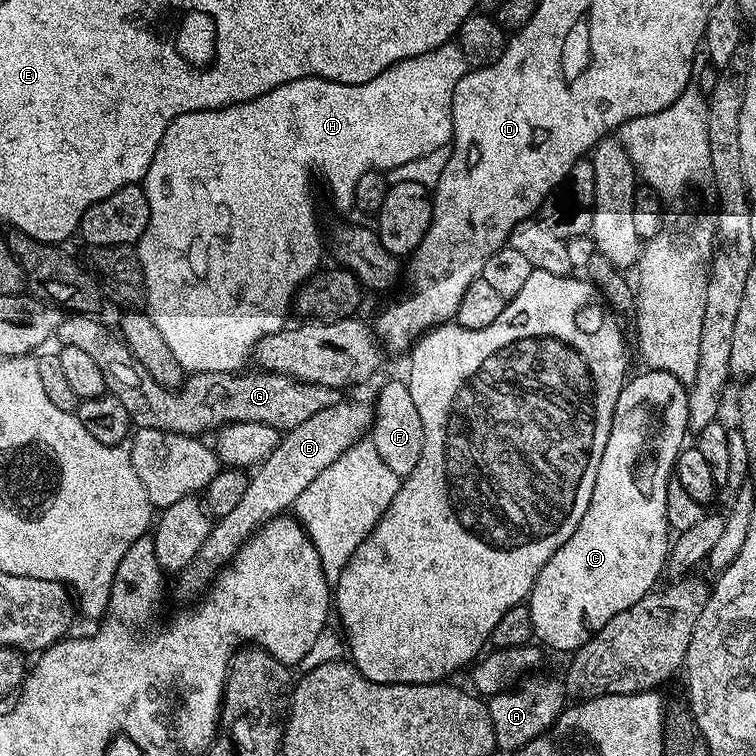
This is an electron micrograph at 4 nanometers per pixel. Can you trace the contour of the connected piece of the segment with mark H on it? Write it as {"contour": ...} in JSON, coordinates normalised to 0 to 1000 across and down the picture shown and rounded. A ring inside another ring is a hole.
{"contour":[[[594,56],[579,61],[574,66],[569,66],[557,74],[548,77],[537,77],[528,79],[521,87],[516,87],[505,98],[500,98],[500,103],[489,103],[489,108],[483,111],[448,111],[440,106],[426,106],[422,103],[409,103],[406,106],[390,106],[389,108],[378,108],[373,114],[368,114],[362,119],[357,119],[352,124],[347,124],[335,132],[327,132],[319,138],[306,138],[302,143],[284,143],[283,146],[272,146],[271,148],[247,148],[241,151],[238,157],[225,161],[225,167],[220,167],[220,177],[214,177],[214,183],[209,188],[209,198],[204,198],[204,209],[196,221],[196,229],[189,235],[196,255],[196,266],[198,267],[198,294],[193,299],[193,304],[187,310],[183,319],[183,337],[185,340],[185,351],[188,352],[188,362],[190,364],[189,380],[196,381],[196,403],[193,411],[196,419],[206,425],[209,431],[209,442],[214,442],[214,447],[220,451],[220,458],[225,458],[225,468],[230,468],[230,474],[243,487],[245,493],[257,492],[315,492],[324,485],[323,481],[337,467],[339,455],[347,452],[347,447],[352,447],[357,442],[370,438],[377,433],[381,418],[381,407],[388,406],[389,393],[397,382],[398,376],[403,376],[413,364],[425,353],[423,337],[431,333],[431,323],[423,319],[423,296],[418,292],[418,270],[413,266],[413,226],[429,228],[429,238],[434,242],[434,249],[439,253],[439,265],[450,275],[466,275],[468,270],[468,246],[474,246],[474,233],[481,228],[496,228],[499,225],[515,225],[513,222],[529,222],[533,217],[540,217],[544,212],[556,212],[560,206],[566,206],[570,201],[577,201],[582,194],[591,192],[598,184],[598,126],[601,124],[601,114],[606,114],[608,104],[614,102],[614,97],[620,94],[620,87],[614,79],[614,73],[608,65],[607,57]]]}

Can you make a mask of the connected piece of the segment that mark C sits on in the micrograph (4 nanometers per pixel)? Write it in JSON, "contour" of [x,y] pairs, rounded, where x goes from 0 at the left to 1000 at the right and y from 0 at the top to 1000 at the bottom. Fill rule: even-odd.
{"contour":[[[852,489],[848,493],[848,497],[841,497],[837,503],[835,499],[827,507],[824,516],[817,521],[817,532],[812,537],[812,553],[810,554],[807,579],[802,579],[802,595],[796,595],[796,611],[791,611],[791,632],[786,632],[786,653],[780,653],[780,669],[775,675],[775,680],[770,680],[767,697],[759,701],[759,706],[754,706],[754,712],[749,712],[749,717],[743,717],[743,722],[738,722],[738,728],[733,728],[728,743],[722,743],[722,749],[717,749],[717,754],[704,776],[704,786],[696,795],[701,807],[704,835],[708,845],[721,858],[729,860],[731,857],[733,861],[747,862],[747,865],[761,862],[762,858],[767,857],[786,839],[791,839],[791,833],[796,833],[796,828],[802,828],[802,823],[807,823],[807,817],[812,817],[812,812],[823,812],[823,807],[839,802],[839,796],[844,796],[854,784],[864,782],[869,776],[869,772],[866,765],[862,762],[877,763],[880,761],[880,742],[884,739],[886,726],[886,709],[884,712],[884,706],[886,708],[886,697],[884,692],[884,676],[881,675],[881,648],[884,647],[884,636],[890,634],[892,615],[899,594],[906,591],[907,587],[905,571],[909,573],[911,570],[911,515],[906,509],[896,505],[892,495],[865,492],[861,489]]]}

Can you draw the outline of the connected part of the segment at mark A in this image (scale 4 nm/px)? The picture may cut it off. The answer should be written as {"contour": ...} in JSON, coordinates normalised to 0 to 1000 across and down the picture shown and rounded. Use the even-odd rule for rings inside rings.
{"contour":[[[705,892],[696,899],[687,901],[685,907],[676,913],[661,915],[644,927],[646,948],[653,960],[653,976],[657,991],[668,989],[672,997],[696,987],[702,979],[709,979],[724,968],[737,952],[742,951],[747,940],[746,921],[749,910],[730,894]]]}

